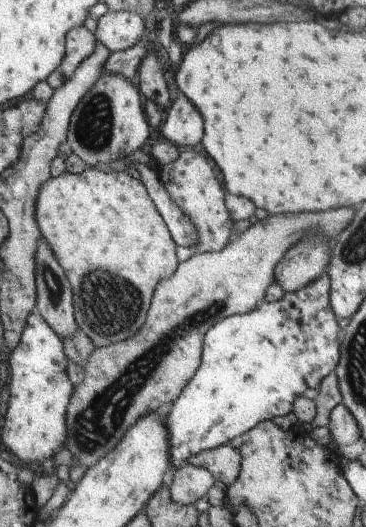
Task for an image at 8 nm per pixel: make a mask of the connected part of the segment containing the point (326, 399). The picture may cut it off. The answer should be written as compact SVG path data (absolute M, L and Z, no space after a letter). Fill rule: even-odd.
M333 371L333 373L324 378L321 393L319 393L319 397L316 399L318 415L315 417L315 421L313 423L301 424L300 428L305 429L307 433L311 433L316 427L328 427L331 412L342 401L343 394L340 389L340 381L337 372Z

